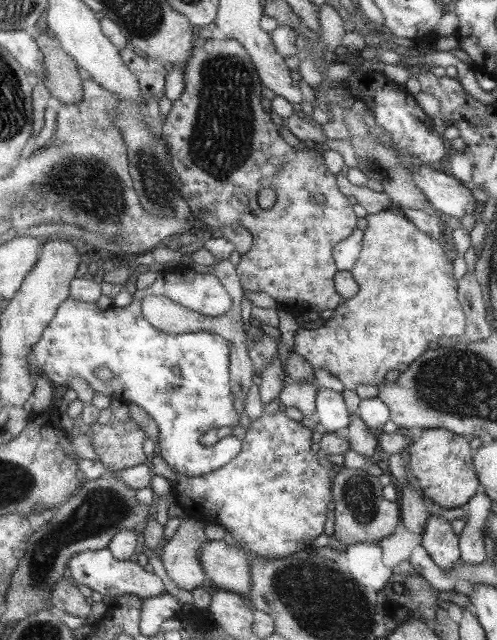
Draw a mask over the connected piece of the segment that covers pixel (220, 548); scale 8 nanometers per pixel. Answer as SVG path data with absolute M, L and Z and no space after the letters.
M221 539L209 540L198 557L204 574L223 591L245 595L252 588L251 562L238 546L229 546Z

